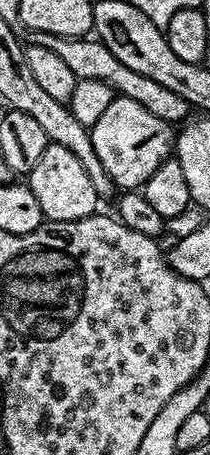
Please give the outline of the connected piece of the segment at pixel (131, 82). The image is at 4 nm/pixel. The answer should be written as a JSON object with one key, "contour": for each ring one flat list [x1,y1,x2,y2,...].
{"contour":[[35,30,35,38,25,38,25,42,27,46,40,46,57,52,58,58,72,70,76,80,81,78,85,80,101,80,105,84,112,86,116,95,123,95,128,97,129,100,137,101,142,108,147,108,149,112,167,123,179,124,188,117,189,107,186,100,181,96,177,96,177,92,173,92,173,88,165,88,165,84,157,84,157,80,149,80,149,76,141,76,141,72,133,72,133,68,128,68,126,64,121,64,121,60,117,60,117,56,113,56,113,52,109,52,109,48,105,48,105,44,94,37,66,38,65,36,53,36,49,32,37,32]]}

